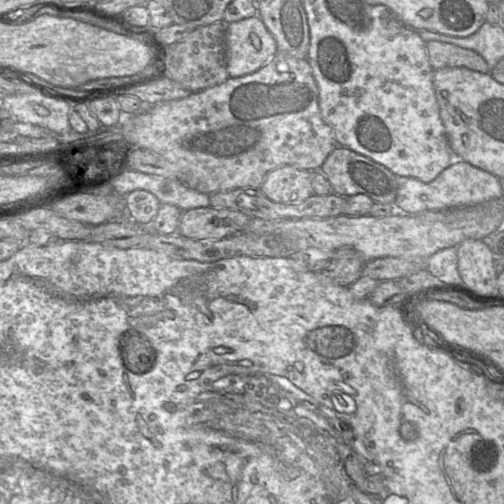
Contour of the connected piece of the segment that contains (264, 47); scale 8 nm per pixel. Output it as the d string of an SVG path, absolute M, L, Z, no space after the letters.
M256 15L226 24L226 66L228 75L236 78L263 67L278 52L273 35Z

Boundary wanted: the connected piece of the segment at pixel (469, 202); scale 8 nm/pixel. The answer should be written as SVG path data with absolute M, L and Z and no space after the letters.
M455 157L454 163L430 183L423 183L410 177L397 177L397 182L397 195L393 204L403 213L409 215L474 206L503 198L499 178L467 162L455 162Z

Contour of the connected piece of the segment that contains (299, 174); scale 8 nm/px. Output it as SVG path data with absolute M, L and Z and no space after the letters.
M285 165L269 171L260 190L277 203L301 203L314 194L312 173L310 170Z

